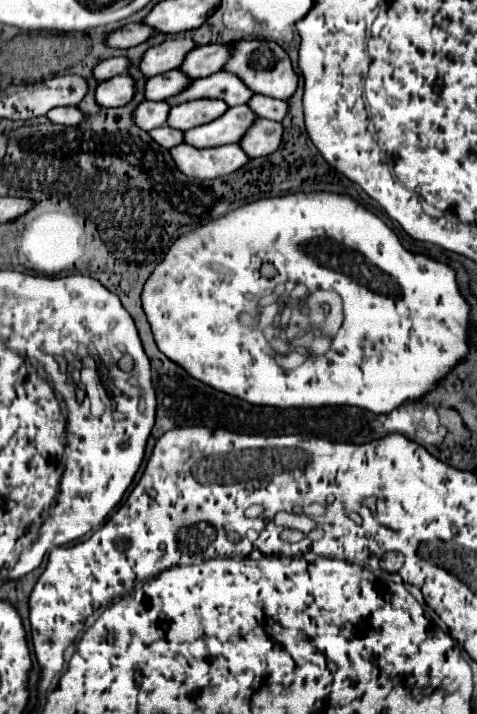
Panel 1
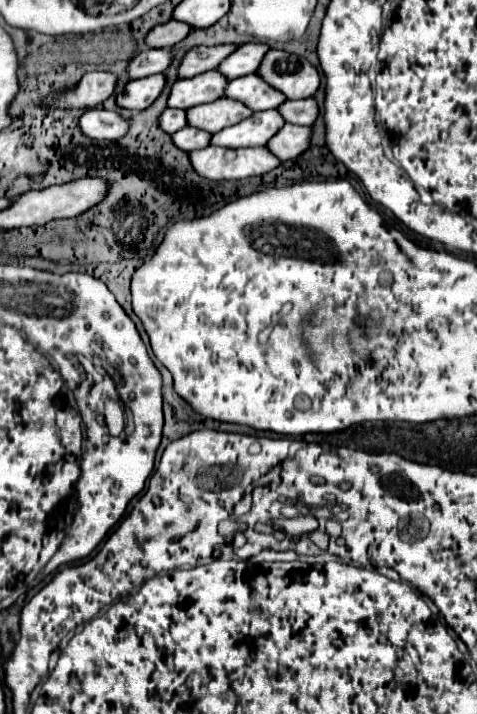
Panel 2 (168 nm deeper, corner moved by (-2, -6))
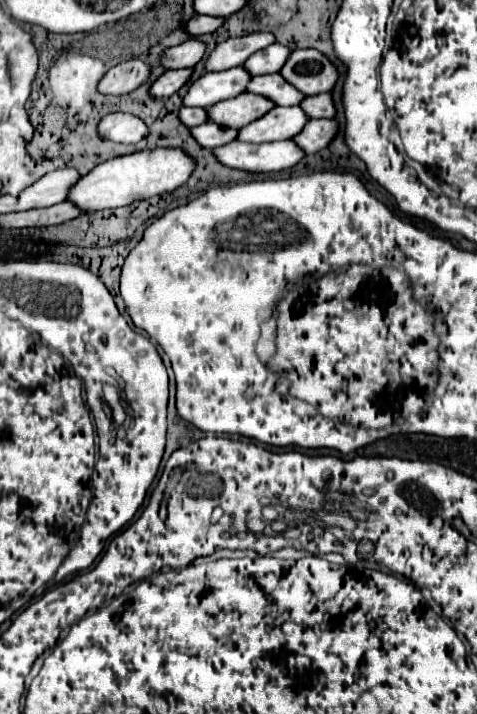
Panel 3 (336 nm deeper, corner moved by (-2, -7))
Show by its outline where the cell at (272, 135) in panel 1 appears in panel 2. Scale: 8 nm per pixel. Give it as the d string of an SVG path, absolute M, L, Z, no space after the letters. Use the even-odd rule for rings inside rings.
M285 124L279 130L279 134L271 138L267 148L271 148L271 154L275 154L283 162L283 160L297 158L303 150L307 150L309 138L311 138L311 126Z

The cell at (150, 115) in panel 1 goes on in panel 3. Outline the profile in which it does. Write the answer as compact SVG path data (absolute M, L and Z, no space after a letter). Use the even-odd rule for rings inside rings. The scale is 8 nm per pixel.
M181 107L179 117L187 127L197 127L197 125L209 121L207 119L207 109L203 109L203 107Z

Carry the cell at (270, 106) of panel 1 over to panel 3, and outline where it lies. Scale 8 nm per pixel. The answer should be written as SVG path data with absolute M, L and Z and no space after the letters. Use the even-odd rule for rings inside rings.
M319 93L319 95L313 95L313 97L305 97L301 101L301 107L311 119L321 119L321 117L333 119L335 113L337 113L331 93Z

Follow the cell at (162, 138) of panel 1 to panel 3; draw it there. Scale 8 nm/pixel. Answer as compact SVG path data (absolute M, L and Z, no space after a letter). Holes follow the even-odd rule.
M207 121L199 127L193 127L191 133L201 143L201 147L215 149L215 147L221 147L221 145L235 141L237 135L239 135L239 129L227 129L227 127L219 127L217 123Z

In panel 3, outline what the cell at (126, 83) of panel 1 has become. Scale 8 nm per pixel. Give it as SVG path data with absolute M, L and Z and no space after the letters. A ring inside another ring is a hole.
M169 69L167 73L163 73L151 87L151 95L153 97L171 97L173 93L177 93L193 75L193 69Z

